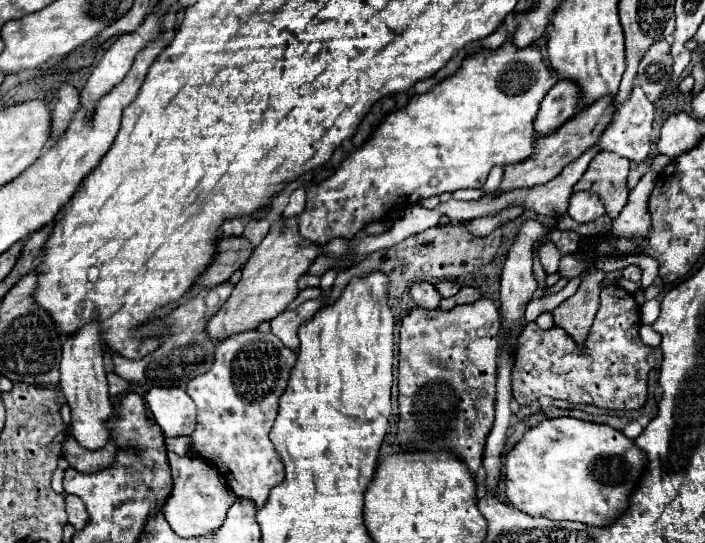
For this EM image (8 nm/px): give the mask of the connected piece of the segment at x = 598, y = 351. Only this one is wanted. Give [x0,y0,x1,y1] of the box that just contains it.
[512,286,654,410]

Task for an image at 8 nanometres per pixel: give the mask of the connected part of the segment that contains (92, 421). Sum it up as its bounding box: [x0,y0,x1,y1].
[60,320,116,450]

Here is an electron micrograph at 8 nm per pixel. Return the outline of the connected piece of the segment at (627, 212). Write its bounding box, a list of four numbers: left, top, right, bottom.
[612,172,656,238]

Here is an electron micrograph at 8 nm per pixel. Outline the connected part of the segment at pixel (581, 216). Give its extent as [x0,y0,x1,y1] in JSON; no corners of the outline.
[568,192,604,222]

